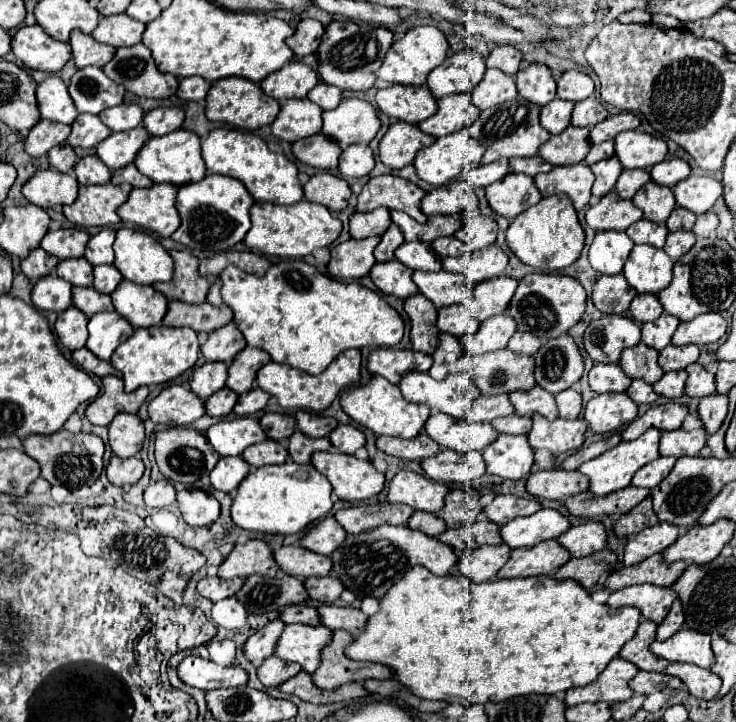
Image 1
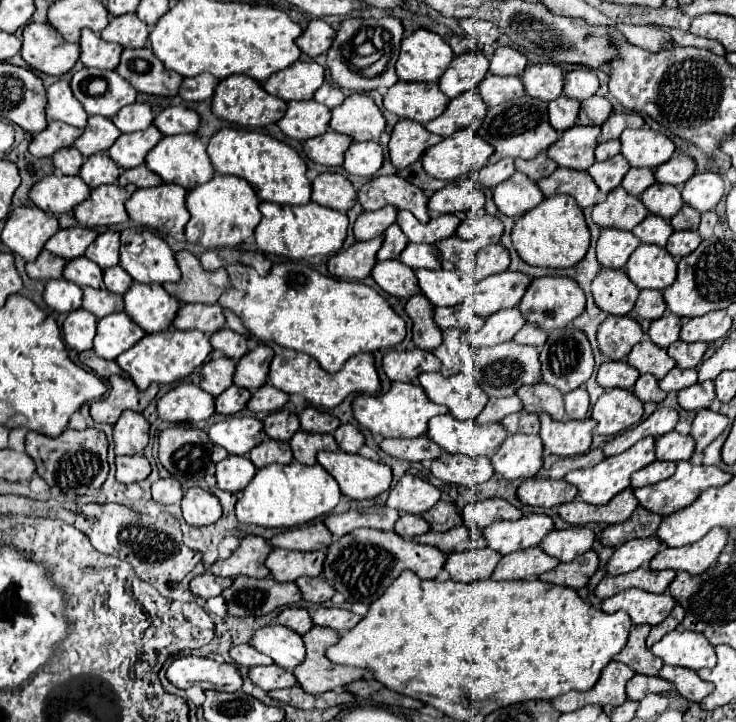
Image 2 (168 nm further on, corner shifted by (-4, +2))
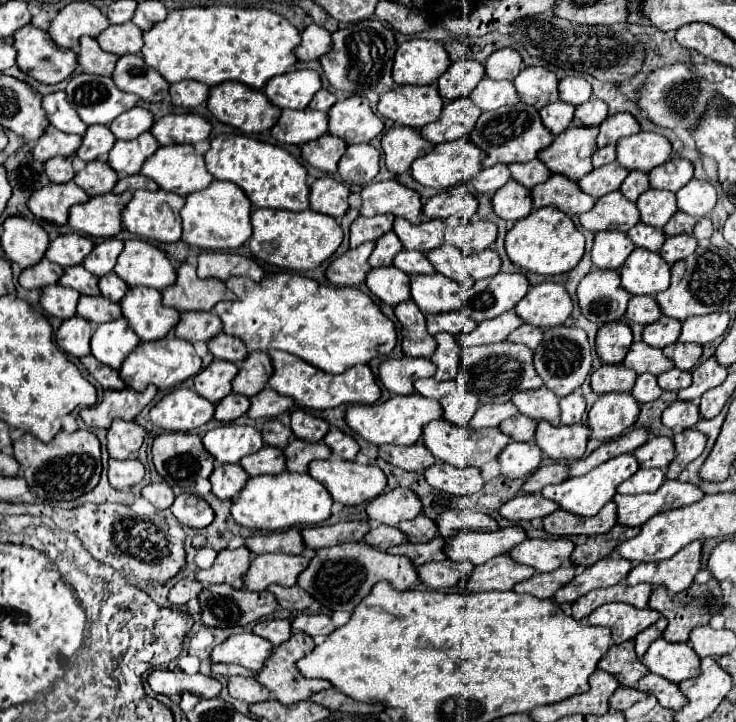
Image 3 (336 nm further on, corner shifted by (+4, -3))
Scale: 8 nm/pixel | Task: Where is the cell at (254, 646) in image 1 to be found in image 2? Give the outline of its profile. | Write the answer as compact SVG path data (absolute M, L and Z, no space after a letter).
M238 644L230 650L230 656L242 664L242 666L260 666L260 664L272 664L272 660L266 654L260 654L254 646L250 644Z

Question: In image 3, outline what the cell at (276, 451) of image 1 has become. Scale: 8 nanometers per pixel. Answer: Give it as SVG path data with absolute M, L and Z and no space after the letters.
M264 445L262 451L256 451L256 453L248 455L248 457L244 457L240 461L240 465L246 469L246 473L250 477L256 477L256 475L278 475L278 473L286 471L286 457L284 457L282 449Z

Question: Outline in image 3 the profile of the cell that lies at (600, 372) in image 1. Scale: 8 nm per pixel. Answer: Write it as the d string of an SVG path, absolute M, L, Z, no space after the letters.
M602 365L590 377L590 387L596 393L630 392L636 381L636 373L622 365Z

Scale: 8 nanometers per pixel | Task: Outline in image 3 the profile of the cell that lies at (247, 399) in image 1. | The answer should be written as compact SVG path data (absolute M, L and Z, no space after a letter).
M266 387L258 395L250 397L250 403L252 405L248 409L248 415L252 419L260 419L260 417L274 419L274 417L282 415L284 411L288 411L294 405L294 399L292 397L286 397L286 395L280 395L274 389Z

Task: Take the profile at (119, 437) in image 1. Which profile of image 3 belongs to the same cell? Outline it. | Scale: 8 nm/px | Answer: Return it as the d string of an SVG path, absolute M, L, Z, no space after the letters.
M114 419L108 429L108 453L112 459L134 457L144 441L146 429L136 421Z

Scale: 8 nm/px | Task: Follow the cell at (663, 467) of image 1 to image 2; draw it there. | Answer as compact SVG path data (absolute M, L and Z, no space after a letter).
M652 462L650 466L638 470L632 474L632 486L634 488L642 488L642 486L650 486L656 484L660 480L666 480L668 476L672 476L676 470L676 462Z

